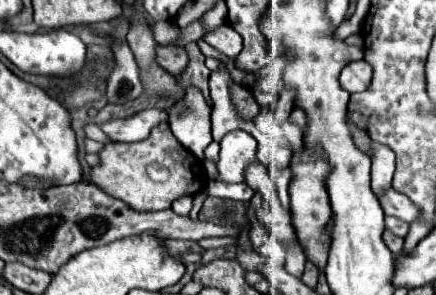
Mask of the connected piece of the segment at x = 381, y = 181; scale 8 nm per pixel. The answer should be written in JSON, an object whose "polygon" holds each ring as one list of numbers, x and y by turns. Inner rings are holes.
{"polygon":[[372,142,373,165,371,165,371,187,379,195,381,189,391,187,391,179,395,173,395,153,381,143]]}

